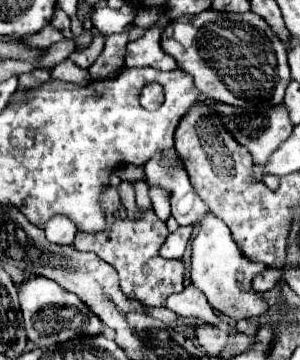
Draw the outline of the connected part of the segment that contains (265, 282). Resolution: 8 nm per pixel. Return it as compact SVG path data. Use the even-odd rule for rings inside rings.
M268 268L264 274L258 274L254 280L252 280L252 290L254 292L266 292L270 288L276 286L280 278L280 270L278 268Z

